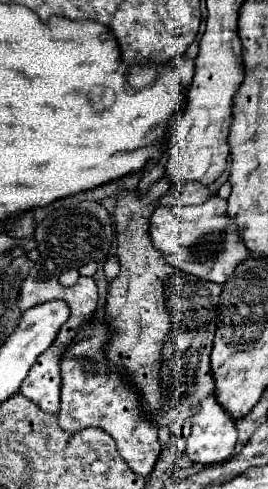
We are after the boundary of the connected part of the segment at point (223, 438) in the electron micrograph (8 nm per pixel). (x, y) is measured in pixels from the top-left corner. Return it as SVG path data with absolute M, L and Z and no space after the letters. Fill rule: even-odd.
M211 395L191 417L191 435L187 439L185 455L197 465L223 463L233 455L237 443L235 421Z

